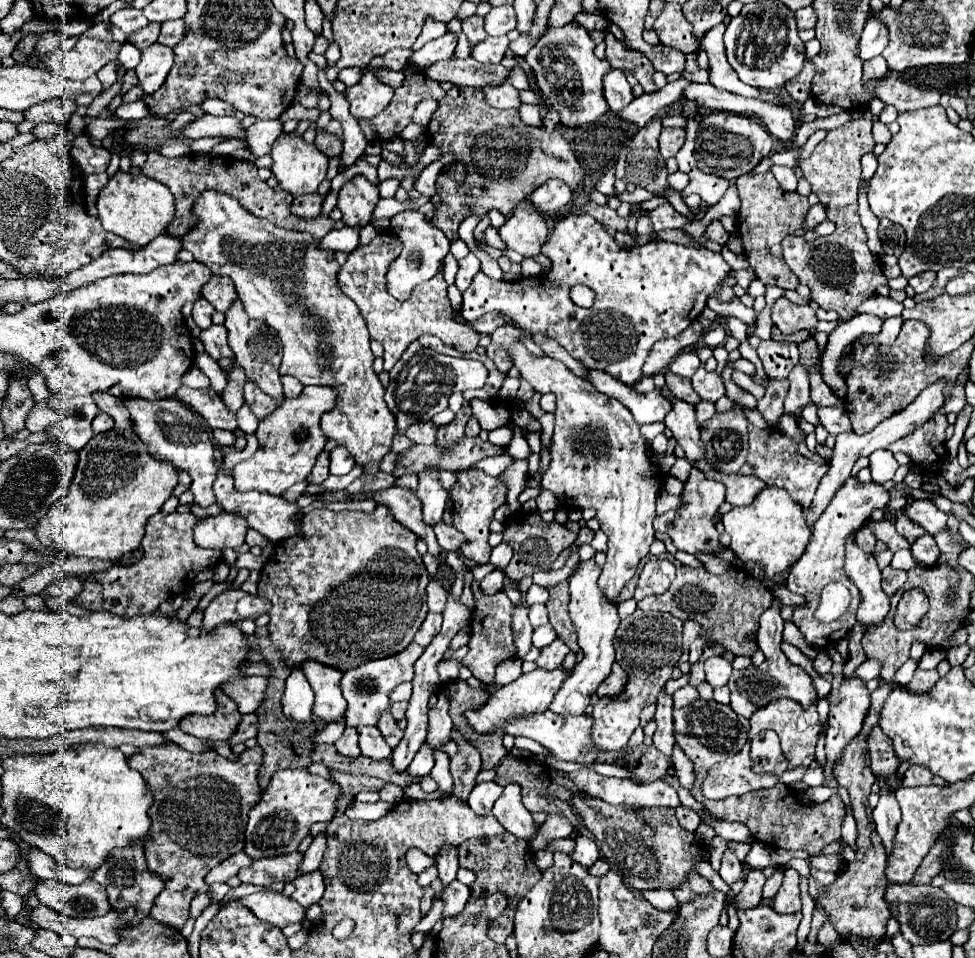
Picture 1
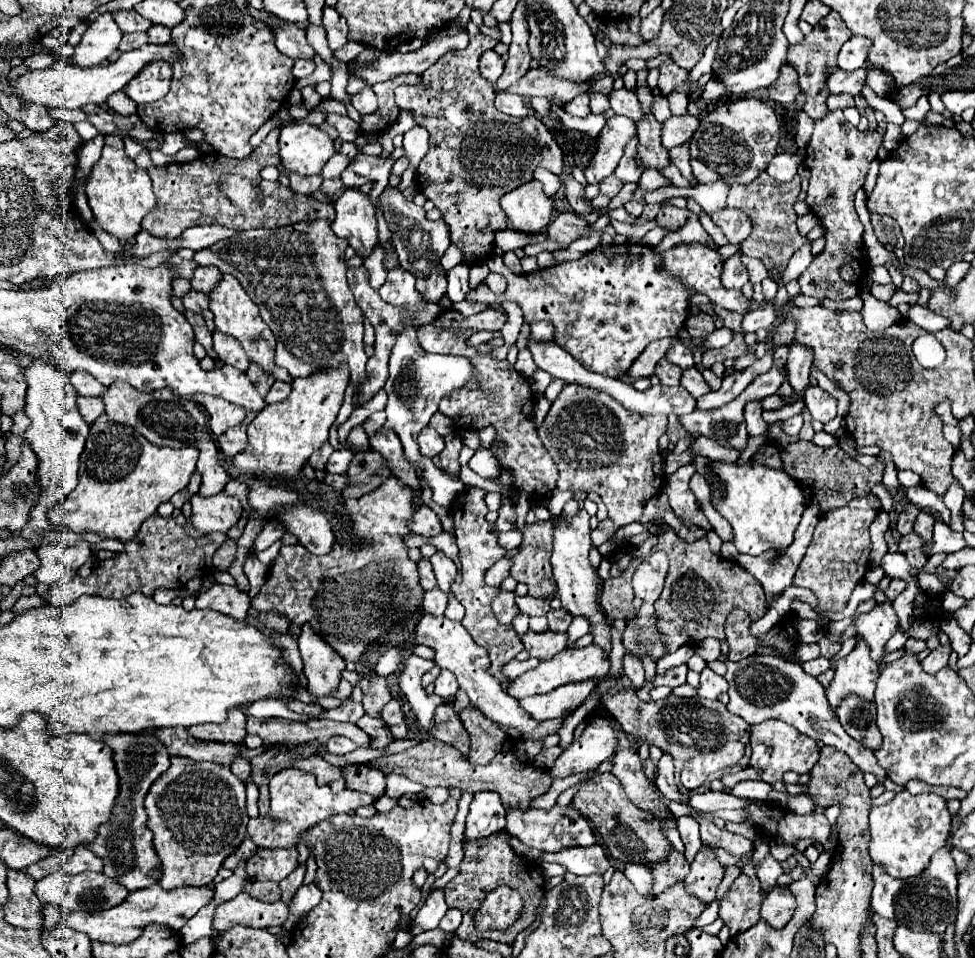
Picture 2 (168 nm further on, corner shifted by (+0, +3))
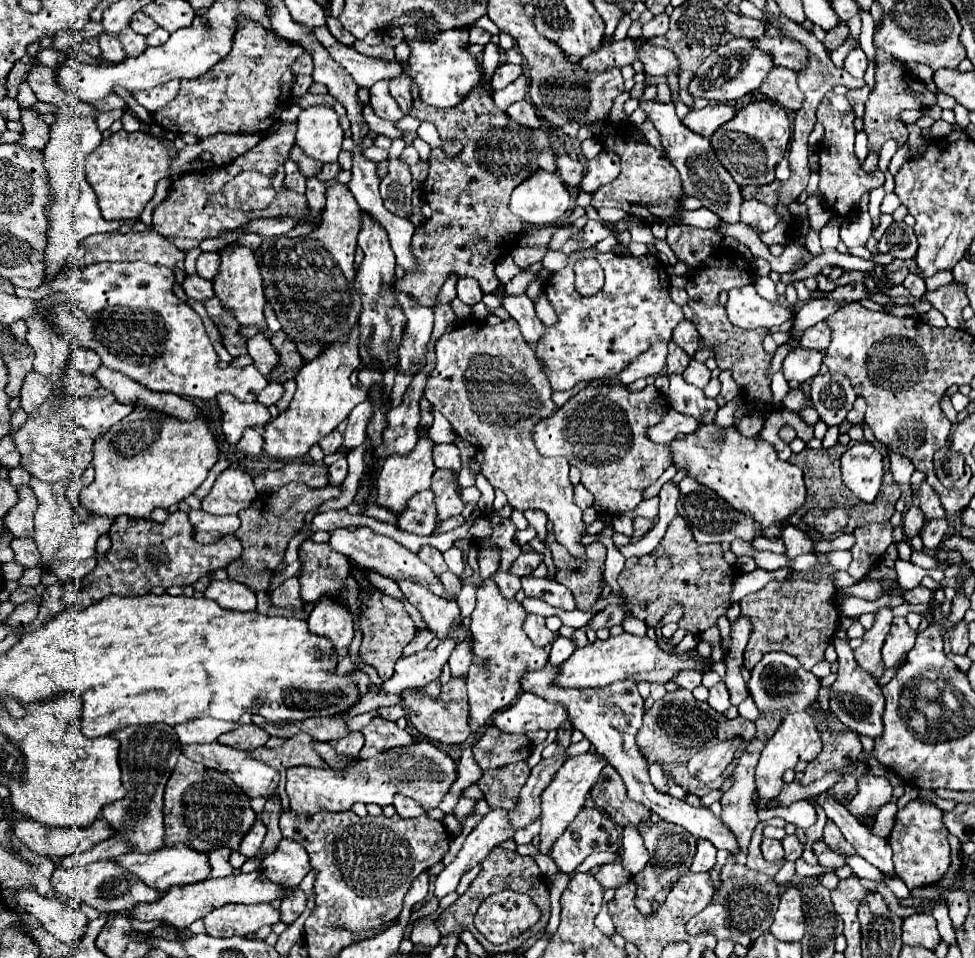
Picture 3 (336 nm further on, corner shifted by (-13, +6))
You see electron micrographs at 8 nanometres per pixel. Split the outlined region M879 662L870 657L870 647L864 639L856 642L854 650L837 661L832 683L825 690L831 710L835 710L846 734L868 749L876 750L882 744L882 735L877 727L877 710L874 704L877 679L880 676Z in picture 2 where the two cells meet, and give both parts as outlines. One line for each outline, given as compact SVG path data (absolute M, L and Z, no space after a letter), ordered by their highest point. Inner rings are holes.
M864 639L856 642L854 650L837 661L832 683L825 690L831 710L835 710L842 699L851 694L873 702L881 673L878 663L870 657L870 647Z
M859 695L844 697L835 709L846 734L868 749L876 750L882 744L877 727L877 710L874 702L865 701Z

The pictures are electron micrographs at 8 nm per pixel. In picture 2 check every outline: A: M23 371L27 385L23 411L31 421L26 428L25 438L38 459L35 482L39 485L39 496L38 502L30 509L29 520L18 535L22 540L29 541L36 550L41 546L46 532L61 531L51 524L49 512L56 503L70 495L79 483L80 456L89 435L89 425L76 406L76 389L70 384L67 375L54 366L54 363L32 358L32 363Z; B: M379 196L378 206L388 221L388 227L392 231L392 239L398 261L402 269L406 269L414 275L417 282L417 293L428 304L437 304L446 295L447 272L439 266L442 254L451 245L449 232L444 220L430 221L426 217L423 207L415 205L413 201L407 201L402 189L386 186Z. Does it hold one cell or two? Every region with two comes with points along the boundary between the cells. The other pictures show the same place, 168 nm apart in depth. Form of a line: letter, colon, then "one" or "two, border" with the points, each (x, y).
A: one
B: one

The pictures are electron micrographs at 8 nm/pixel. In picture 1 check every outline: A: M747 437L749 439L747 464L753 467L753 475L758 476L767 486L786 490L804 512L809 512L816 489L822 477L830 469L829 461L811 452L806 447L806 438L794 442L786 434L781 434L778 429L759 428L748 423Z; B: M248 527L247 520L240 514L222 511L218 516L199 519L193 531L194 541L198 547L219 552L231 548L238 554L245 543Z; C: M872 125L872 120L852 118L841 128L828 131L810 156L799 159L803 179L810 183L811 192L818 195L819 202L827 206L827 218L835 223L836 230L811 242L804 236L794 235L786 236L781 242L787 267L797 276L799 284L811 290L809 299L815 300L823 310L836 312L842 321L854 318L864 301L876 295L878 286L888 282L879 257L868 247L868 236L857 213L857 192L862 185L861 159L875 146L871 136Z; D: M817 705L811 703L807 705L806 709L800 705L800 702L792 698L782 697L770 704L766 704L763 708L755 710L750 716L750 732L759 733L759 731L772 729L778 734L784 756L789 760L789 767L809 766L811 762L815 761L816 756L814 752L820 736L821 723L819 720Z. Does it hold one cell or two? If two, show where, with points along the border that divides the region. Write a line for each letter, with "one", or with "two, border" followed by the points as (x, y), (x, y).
A: one
B: one
C: one
D: one

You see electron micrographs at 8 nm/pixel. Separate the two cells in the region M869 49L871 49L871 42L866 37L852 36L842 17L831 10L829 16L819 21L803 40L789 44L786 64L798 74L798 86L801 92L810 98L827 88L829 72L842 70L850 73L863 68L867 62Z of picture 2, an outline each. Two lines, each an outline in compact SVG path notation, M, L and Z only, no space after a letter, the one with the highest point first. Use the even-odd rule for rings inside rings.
M831 10L829 16L824 17L812 31L804 36L803 40L789 44L786 64L790 65L798 74L798 86L807 98L815 97L821 90L827 88L829 72L838 70L837 57L840 48L852 36L842 17Z
M850 36L838 52L838 70L850 73L863 68L867 62L869 49L871 49L871 42L866 37Z

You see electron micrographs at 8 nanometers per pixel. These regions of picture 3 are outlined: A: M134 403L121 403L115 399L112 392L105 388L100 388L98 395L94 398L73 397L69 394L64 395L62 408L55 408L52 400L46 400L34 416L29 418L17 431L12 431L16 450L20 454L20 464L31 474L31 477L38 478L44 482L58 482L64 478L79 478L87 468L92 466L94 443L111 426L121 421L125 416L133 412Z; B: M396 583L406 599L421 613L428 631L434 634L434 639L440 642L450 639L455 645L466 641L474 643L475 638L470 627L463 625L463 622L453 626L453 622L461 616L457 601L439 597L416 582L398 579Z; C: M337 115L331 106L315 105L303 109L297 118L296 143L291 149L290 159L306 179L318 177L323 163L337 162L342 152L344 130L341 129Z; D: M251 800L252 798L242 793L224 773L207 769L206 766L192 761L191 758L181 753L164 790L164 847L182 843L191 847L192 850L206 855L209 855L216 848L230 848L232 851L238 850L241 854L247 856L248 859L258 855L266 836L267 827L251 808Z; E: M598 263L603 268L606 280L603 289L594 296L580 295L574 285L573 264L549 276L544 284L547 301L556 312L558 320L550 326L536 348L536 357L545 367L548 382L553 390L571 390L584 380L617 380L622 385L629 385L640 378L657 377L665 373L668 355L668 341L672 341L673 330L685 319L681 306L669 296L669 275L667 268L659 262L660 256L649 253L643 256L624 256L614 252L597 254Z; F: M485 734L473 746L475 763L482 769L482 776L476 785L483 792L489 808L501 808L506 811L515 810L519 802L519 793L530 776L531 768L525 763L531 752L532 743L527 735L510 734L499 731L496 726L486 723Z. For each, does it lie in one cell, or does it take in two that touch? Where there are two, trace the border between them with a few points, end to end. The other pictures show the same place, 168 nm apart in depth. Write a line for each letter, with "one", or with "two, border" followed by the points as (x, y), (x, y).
A: one
B: one
C: two, border (296, 142), (309, 156), (322, 163)
D: two, border (259, 818), (242, 838), (238, 850)
E: two, border (667, 341), (655, 341), (631, 361), (615, 377), (616, 379)
F: two, border (524, 761), (504, 763), (498, 767), (482, 770)

